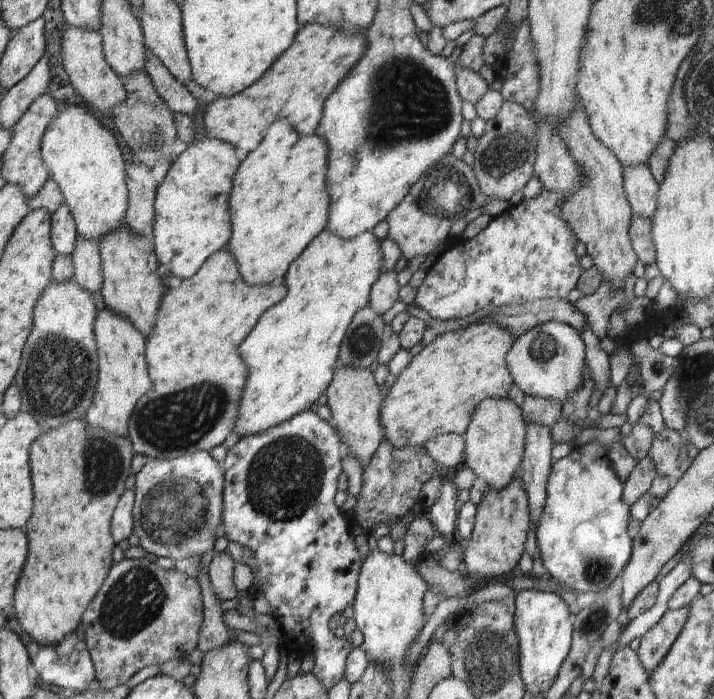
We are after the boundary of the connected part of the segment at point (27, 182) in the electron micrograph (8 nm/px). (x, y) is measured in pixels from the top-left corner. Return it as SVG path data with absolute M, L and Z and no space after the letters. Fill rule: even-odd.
M47 93L34 100L30 108L26 110L26 114L12 128L12 140L10 140L10 145L1 157L2 178L6 180L6 183L18 184L22 188L22 192L26 194L27 199L36 196L40 188L44 186L44 182L50 180L48 166L40 156L40 144L50 120L58 114L58 106L59 103Z

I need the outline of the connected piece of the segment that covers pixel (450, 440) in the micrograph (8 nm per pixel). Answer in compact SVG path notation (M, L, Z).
M442 434L424 442L423 448L428 456L434 458L440 466L446 466L451 472L463 465L465 443L462 436Z

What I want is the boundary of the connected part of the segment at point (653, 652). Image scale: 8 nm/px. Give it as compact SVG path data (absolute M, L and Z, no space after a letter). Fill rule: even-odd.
M690 605L684 608L668 610L656 626L652 626L644 636L641 637L640 646L636 651L638 659L647 672L654 672L660 662L666 658L666 654L672 648L676 638L682 632L684 622L688 618Z

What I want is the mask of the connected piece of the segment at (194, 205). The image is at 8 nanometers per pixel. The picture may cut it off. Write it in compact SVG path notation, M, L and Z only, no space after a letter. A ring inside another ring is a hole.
M219 139L200 140L173 160L164 182L157 187L154 200L153 252L156 254L163 273L177 276L182 281L193 278L212 254L219 252L228 244L228 238L230 238L229 200L234 176L240 164L241 161L234 146Z

